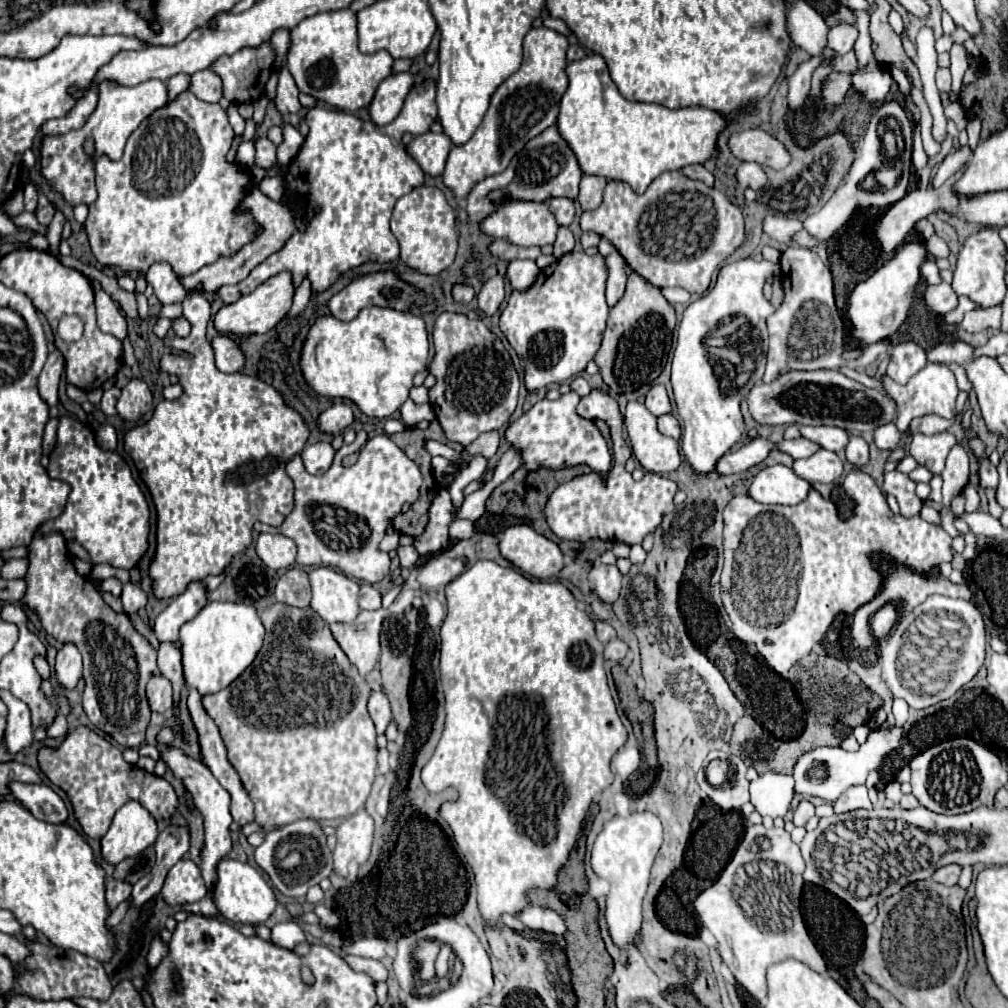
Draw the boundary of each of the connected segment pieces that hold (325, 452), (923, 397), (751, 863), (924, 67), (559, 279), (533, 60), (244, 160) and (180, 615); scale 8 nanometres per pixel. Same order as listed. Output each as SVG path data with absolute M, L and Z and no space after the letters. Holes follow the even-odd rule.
M317 442L317 444L307 444L301 452L301 458L309 474L323 474L333 462L333 454L335 450L329 442Z
M929 362L921 372L917 372L905 386L895 384L893 380L885 380L885 390L887 394L897 402L899 406L899 418L897 418L897 428L905 430L909 426L909 422L917 416L927 416L927 414L935 414L941 418L955 418L957 410L955 410L955 398L959 394L955 376L949 368L937 364L937 362Z
M741 816L741 820L743 836L731 860L721 870L719 880L695 898L693 906L699 914L699 920L719 942L719 954L737 982L753 998L763 1000L767 996L765 970L769 964L795 958L815 972L825 972L825 960L811 942L799 910L803 888L801 874L805 868L799 846L791 842L785 830L765 830L763 826L753 824L751 828L745 828L745 818ZM761 838L769 838L771 848L753 848L753 844Z
M921 28L917 34L917 68L923 80L923 96L931 108L933 114L933 138L937 142L943 142L947 136L945 130L945 116L943 116L943 106L941 106L941 98L935 86L935 70L937 70L937 52L935 52L935 38L933 38L933 30L931 28Z
M569 252L555 264L543 268L529 290L511 292L509 304L501 314L501 332L521 358L527 390L537 390L551 382L573 378L575 374L585 370L589 360L595 358L609 316L609 306L605 302L605 278L607 270L601 254L587 256L585 252Z
M531 28L523 40L523 62L491 96L489 110L485 112L479 128L465 144L455 144L449 152L443 172L443 184L457 200L465 200L471 188L487 176L501 174L523 146L557 122L559 102L569 86L565 74L565 52L569 42L563 34L549 28Z
M249 140L249 142L243 142L243 144L239 146L239 150L237 150L237 162L239 162L241 166L247 166L247 168L253 166L253 158L255 158L253 142L255 142L255 140Z
M191 582L187 590L175 596L169 606L157 616L153 632L159 640L171 640L179 644L179 628L197 616L197 612L207 604L205 582Z

